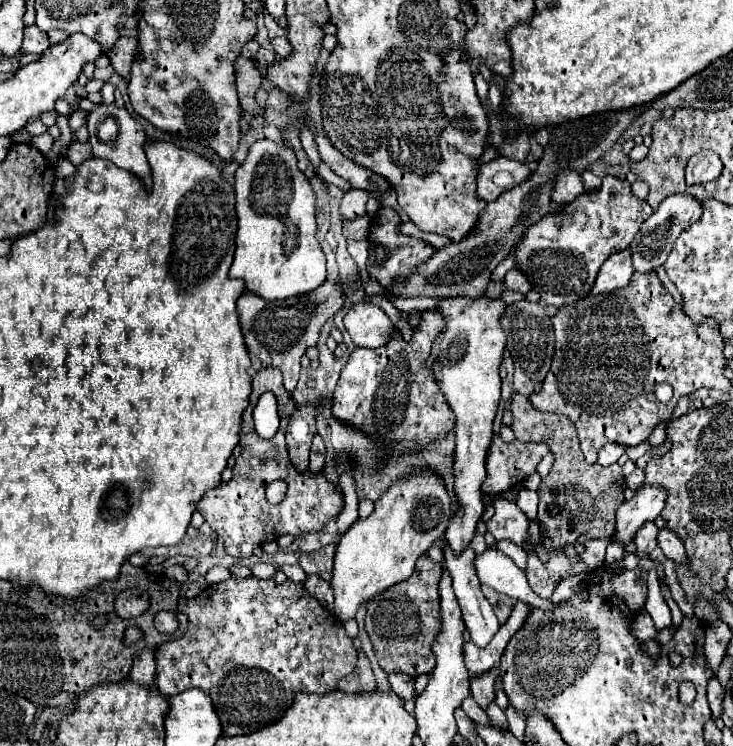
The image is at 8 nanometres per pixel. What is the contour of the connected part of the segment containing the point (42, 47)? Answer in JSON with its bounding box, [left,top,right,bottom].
[22,25,50,53]

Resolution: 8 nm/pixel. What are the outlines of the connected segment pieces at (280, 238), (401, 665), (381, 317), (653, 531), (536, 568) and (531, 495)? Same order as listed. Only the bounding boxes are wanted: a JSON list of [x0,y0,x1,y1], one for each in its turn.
[[230,139,326,301],[366,555,442,677],[344,303,400,349],[634,521,658,557],[526,553,554,599],[514,489,538,523]]

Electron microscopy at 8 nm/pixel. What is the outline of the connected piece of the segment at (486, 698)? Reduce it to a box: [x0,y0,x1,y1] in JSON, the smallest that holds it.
[470,667,500,709]

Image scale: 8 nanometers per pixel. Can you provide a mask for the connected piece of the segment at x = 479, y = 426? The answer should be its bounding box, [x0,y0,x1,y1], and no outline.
[432,295,506,555]

